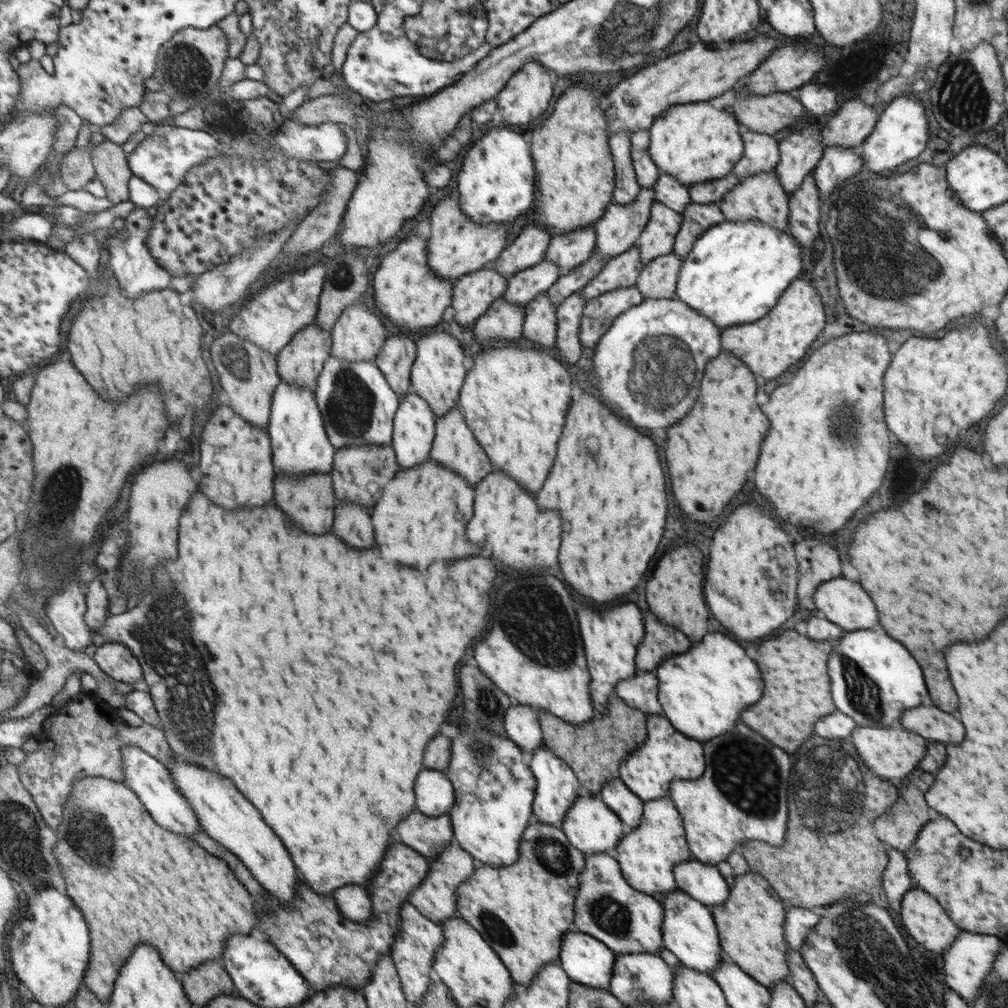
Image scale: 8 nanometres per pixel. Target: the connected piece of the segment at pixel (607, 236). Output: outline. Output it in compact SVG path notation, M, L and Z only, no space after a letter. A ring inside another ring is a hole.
M653 187L640 188L638 196L630 204L610 203L604 214L594 224L595 250L604 262L626 252L636 245L637 238L646 228L651 206L655 200Z

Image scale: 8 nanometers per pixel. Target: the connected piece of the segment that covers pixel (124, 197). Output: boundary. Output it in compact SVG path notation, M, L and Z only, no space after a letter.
M105 140L93 153L98 178L104 184L108 198L114 204L131 200L130 181L135 174L121 140Z

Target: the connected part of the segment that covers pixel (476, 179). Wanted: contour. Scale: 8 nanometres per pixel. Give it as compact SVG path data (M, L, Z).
M495 127L480 136L468 150L458 171L459 205L463 213L481 225L514 222L534 202L534 159L526 133Z

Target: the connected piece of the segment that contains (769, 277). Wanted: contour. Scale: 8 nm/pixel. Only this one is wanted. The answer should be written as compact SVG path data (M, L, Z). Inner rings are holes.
M725 220L700 236L683 260L675 296L724 330L766 316L800 272L802 249L792 235L762 221Z

